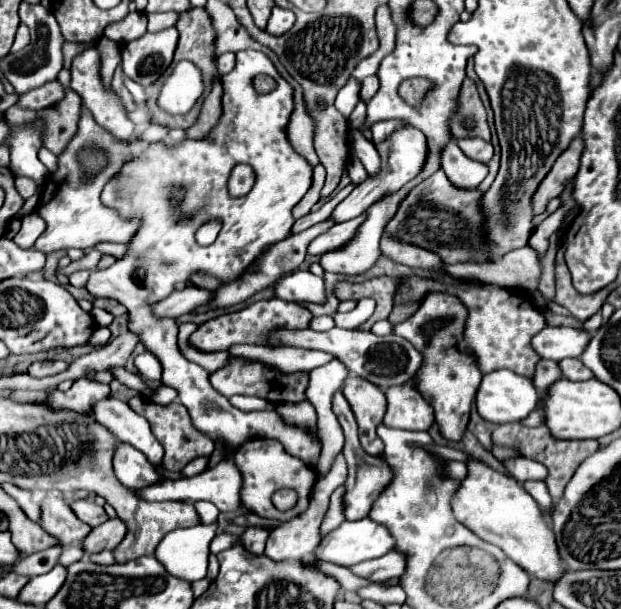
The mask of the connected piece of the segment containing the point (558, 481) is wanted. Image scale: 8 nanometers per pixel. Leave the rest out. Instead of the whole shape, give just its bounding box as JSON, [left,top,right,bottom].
[493,422,599,502]

